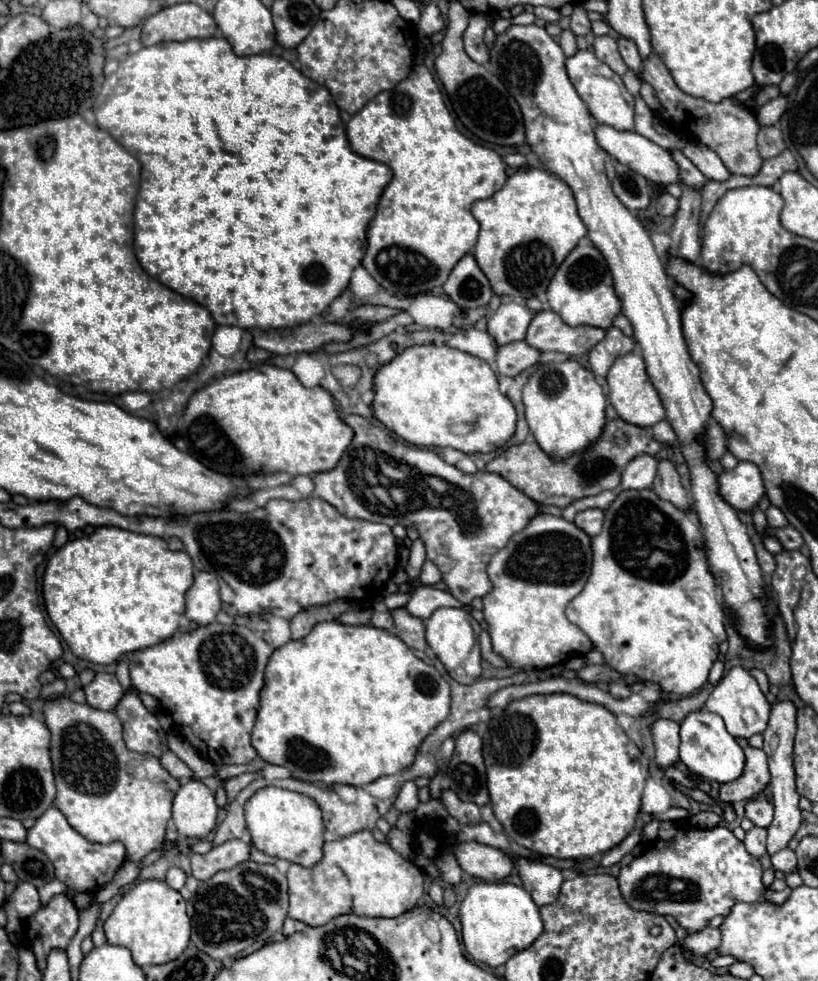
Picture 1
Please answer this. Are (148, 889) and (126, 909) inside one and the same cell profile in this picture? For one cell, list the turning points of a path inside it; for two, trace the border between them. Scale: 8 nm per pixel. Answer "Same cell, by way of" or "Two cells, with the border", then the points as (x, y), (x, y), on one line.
Same cell, by way of (135, 897)

